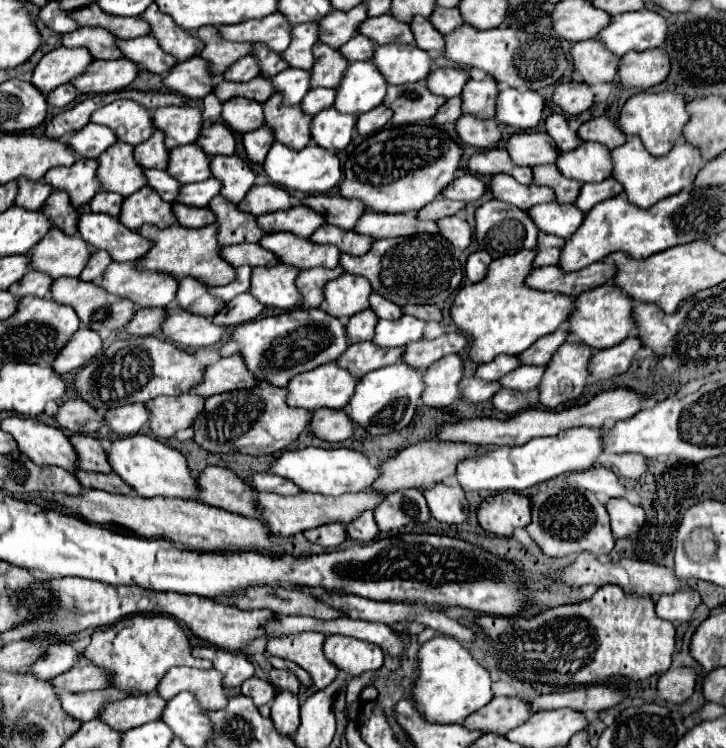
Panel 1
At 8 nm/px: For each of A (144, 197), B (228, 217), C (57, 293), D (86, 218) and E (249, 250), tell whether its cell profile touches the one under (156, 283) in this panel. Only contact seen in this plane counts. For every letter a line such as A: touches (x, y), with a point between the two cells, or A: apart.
A: apart
B: apart
C: touches (116, 295)
D: touches (123, 262)
E: apart

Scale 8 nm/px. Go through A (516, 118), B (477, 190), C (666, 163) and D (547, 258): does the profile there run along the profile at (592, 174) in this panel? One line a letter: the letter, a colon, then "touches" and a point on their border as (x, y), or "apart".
A: apart
B: apart
C: touches (611, 163)
D: apart

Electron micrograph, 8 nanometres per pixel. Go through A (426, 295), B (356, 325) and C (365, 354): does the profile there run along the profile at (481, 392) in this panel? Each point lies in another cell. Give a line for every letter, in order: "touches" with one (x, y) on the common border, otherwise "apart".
A: apart
B: apart
C: apart

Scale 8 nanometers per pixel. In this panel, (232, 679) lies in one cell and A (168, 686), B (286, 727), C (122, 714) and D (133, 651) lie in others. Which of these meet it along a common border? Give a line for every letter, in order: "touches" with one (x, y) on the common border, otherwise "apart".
A: touches (220, 678)
B: apart
C: apart
D: touches (201, 658)

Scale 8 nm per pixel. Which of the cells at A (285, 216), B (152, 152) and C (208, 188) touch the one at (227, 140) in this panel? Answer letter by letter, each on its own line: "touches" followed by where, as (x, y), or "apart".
A: apart
B: apart
C: apart

